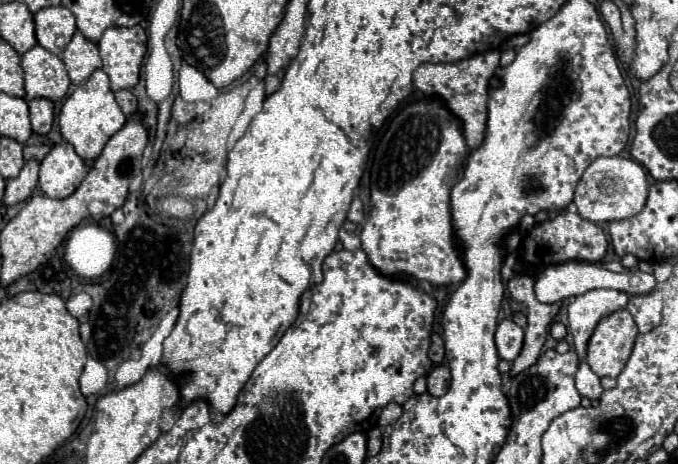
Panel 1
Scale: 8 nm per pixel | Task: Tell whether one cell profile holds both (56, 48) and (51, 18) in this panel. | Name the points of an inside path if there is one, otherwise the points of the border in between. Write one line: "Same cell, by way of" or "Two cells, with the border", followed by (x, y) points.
Same cell, by way of (54, 48), (42, 33), (43, 20)

